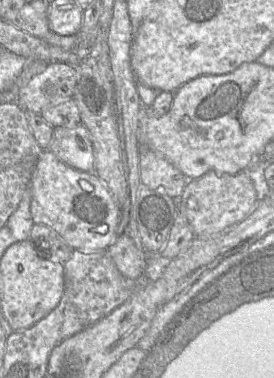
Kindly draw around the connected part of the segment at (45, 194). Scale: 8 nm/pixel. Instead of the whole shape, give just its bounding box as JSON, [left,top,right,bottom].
[30,149,119,251]

